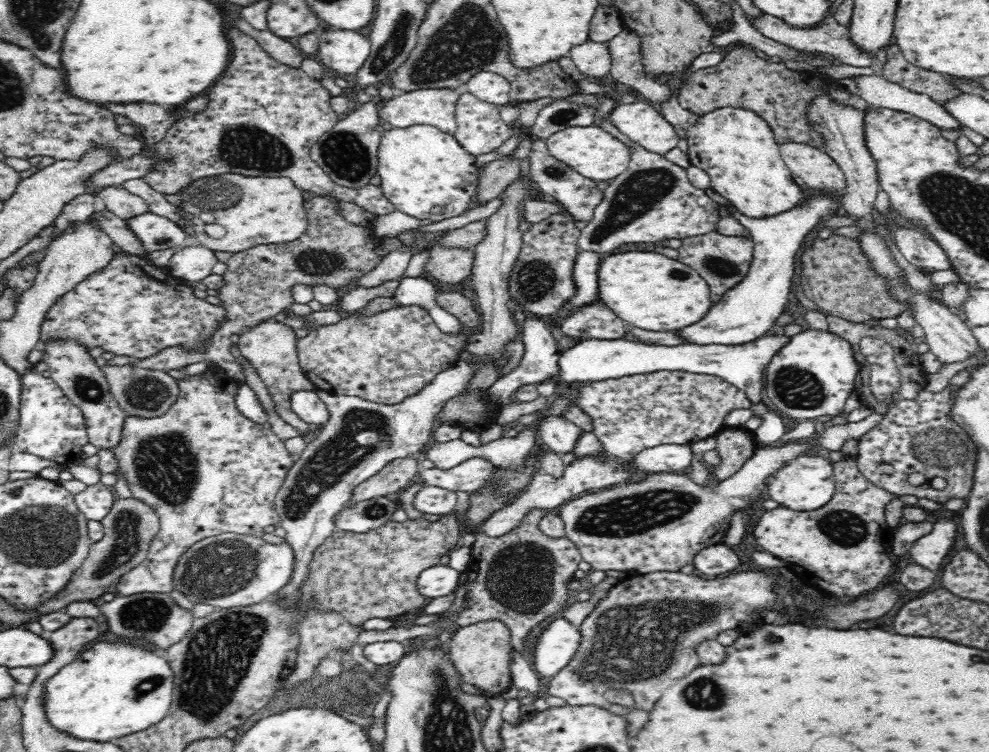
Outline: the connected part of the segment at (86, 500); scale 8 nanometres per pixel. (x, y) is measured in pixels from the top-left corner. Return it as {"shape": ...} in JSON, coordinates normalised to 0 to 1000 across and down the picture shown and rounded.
{"shape":[[[102,641],[88,646],[83,654],[75,658],[81,681],[85,682],[90,693],[99,694],[111,681],[116,664],[117,656],[114,650]]]}

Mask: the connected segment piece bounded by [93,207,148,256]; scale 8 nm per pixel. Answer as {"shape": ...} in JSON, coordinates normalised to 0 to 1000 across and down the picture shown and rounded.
{"shape":[[[105,275],[94,283],[94,293],[96,293],[96,298],[100,301],[100,305],[108,311],[124,335],[142,340],[150,338],[144,330],[141,316],[130,305],[128,293],[117,287]]]}

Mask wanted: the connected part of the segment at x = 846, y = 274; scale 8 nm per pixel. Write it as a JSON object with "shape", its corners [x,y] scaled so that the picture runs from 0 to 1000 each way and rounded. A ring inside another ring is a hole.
{"shape":[[[840,313],[836,318],[825,315],[815,331],[808,334],[811,350],[809,379],[815,396],[841,420],[865,430],[876,426],[904,423],[912,418],[917,407],[899,391],[897,370],[885,364],[879,343],[871,334],[865,315]]]}

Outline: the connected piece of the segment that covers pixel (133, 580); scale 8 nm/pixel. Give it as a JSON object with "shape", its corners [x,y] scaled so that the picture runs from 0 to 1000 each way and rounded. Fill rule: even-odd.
{"shape":[[[213,488],[206,497],[179,505],[182,527],[164,553],[128,553],[125,557],[121,588],[114,596],[119,614],[116,629],[125,632],[133,661],[158,680],[162,702],[152,721],[148,745],[118,771],[114,781],[118,790],[172,789],[176,783],[175,761],[179,745],[197,721],[226,709],[263,711],[269,699],[283,698],[277,665],[299,606],[291,601],[288,586],[274,570],[255,561],[241,547],[238,535],[241,507],[221,491]]]}

